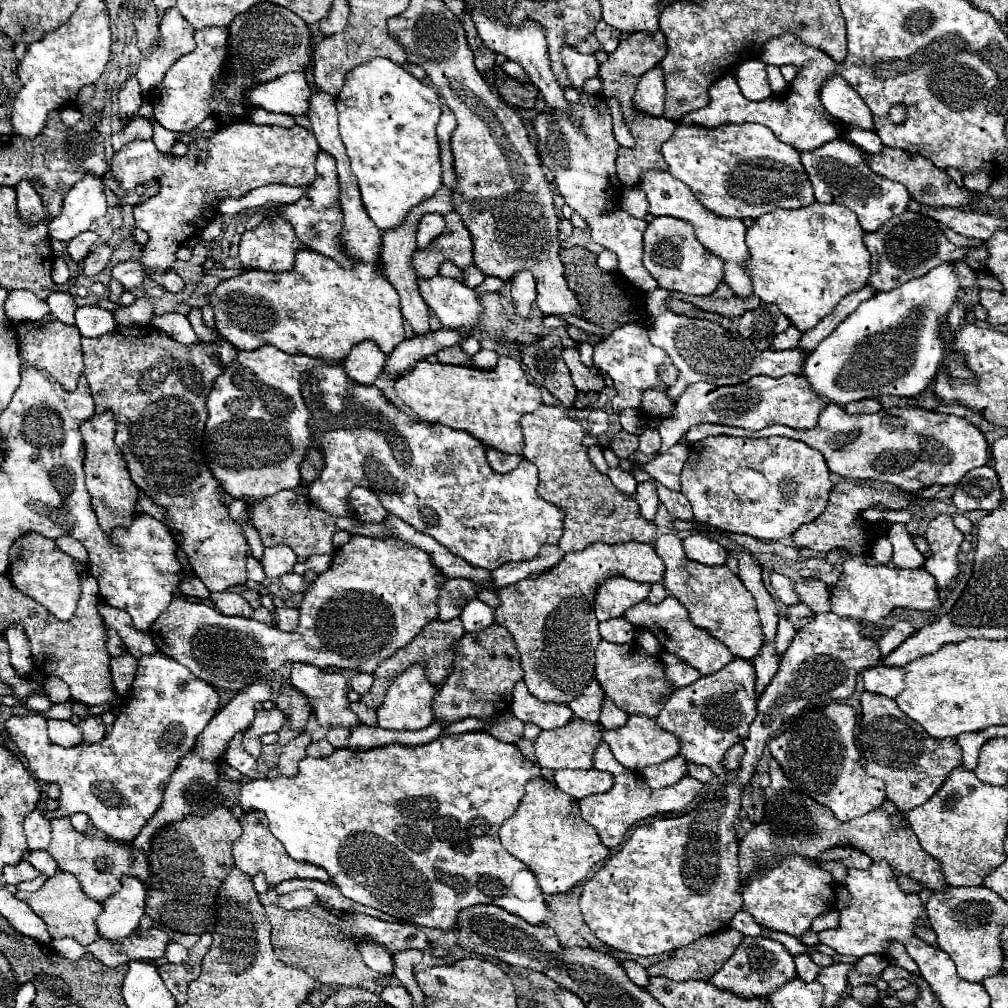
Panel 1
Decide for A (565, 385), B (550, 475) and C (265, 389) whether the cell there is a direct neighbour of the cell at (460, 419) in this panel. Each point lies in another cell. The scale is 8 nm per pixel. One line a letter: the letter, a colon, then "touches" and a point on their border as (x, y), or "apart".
A: touches (530, 379)
B: touches (522, 429)
C: touches (452, 428)

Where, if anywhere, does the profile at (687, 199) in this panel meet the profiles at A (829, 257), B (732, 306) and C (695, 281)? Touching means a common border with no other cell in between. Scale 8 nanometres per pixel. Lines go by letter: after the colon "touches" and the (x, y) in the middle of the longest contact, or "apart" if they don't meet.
A: touches (749, 262)
B: touches (735, 293)
C: touches (698, 240)

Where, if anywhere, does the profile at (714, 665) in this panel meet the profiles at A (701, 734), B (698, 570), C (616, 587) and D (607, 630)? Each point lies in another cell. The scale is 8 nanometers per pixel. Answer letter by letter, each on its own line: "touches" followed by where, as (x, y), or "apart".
A: touches (718, 669)
B: touches (699, 628)
C: touches (633, 605)
D: touches (630, 623)

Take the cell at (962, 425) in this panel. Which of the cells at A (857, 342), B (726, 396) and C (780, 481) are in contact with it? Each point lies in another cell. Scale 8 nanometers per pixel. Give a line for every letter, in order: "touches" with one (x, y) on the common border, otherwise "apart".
A: touches (836, 404)
B: touches (760, 429)
C: touches (768, 437)

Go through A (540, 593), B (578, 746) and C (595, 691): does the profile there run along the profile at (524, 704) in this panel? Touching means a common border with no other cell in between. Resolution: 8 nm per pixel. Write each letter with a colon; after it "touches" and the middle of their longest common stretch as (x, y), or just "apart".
A: touches (540, 699)
B: touches (557, 727)
C: touches (571, 710)

